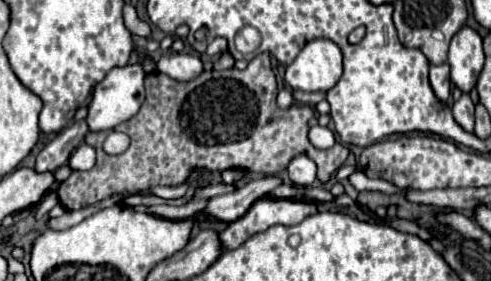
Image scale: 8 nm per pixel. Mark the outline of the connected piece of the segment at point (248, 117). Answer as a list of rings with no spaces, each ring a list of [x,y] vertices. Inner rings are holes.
[[[269,53],[249,61],[247,69],[203,71],[197,79],[179,83],[159,71],[145,79],[147,99],[139,113],[117,125],[129,135],[131,145],[121,155],[107,155],[101,149],[107,133],[87,133],[85,141],[95,147],[97,161],[89,171],[73,171],[57,189],[61,205],[81,209],[99,203],[115,193],[143,193],[157,185],[181,185],[193,167],[207,167],[211,173],[225,169],[249,169],[261,175],[277,175],[297,155],[307,155],[317,165],[317,177],[325,183],[347,159],[347,147],[333,145],[327,151],[315,149],[307,139],[307,121],[315,111],[293,103],[281,111],[275,103],[277,81],[271,71]],[[195,91],[195,113],[181,113],[185,101]]]

